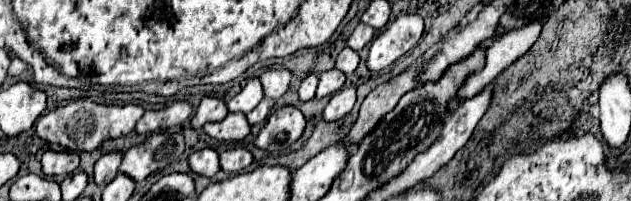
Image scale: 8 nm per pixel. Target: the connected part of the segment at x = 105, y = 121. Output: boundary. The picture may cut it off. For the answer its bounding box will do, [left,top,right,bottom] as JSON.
[34,99,144,151]

